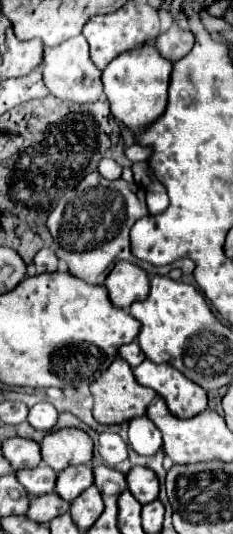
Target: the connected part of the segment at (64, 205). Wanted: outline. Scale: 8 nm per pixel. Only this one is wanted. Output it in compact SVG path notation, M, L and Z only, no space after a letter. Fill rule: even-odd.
M93 171L87 177L83 177L75 189L67 191L67 195L63 195L59 203L51 209L47 217L47 229L55 239L57 257L67 263L69 273L91 285L103 285L111 267L121 259L143 267L151 277L167 275L175 267L183 273L193 273L195 263L191 259L181 259L171 265L153 267L149 263L137 261L131 255L129 229L137 219L145 215L149 215L145 205L145 187L137 183L127 183L123 179L107 181L99 175L99 171Z

